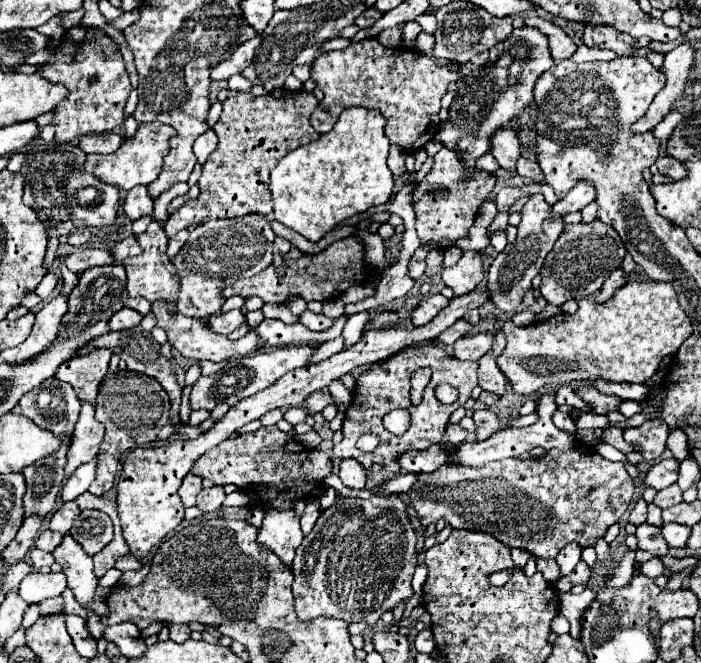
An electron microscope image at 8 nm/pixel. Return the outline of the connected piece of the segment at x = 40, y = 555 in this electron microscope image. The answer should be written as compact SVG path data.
M33 548L33 550L29 552L29 558L31 558L31 564L33 564L35 568L51 566L51 564L55 562L53 554L49 554L49 552L43 552L43 550L39 550L39 548Z

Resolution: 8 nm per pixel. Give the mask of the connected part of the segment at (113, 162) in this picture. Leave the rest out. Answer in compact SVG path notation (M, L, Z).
M161 122L139 124L135 136L125 138L117 152L113 152L113 154L89 154L85 164L83 164L83 170L95 174L103 182L111 182L113 186L119 186L121 190L131 190L137 184L151 184L159 176L159 170L163 168L163 158L171 150L173 136L175 136L175 130L167 124L161 124Z

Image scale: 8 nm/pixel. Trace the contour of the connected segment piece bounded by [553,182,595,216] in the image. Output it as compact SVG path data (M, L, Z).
M579 182L575 188L569 190L565 198L561 198L557 204L553 204L555 216L565 216L567 212L583 210L589 202L595 200L595 188L591 182Z

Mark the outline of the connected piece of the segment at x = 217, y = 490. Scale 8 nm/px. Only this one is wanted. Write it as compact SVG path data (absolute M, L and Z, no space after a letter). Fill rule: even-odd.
M211 486L211 488L203 488L199 494L197 494L197 508L201 512L215 512L221 508L226 498L225 490L223 486Z

